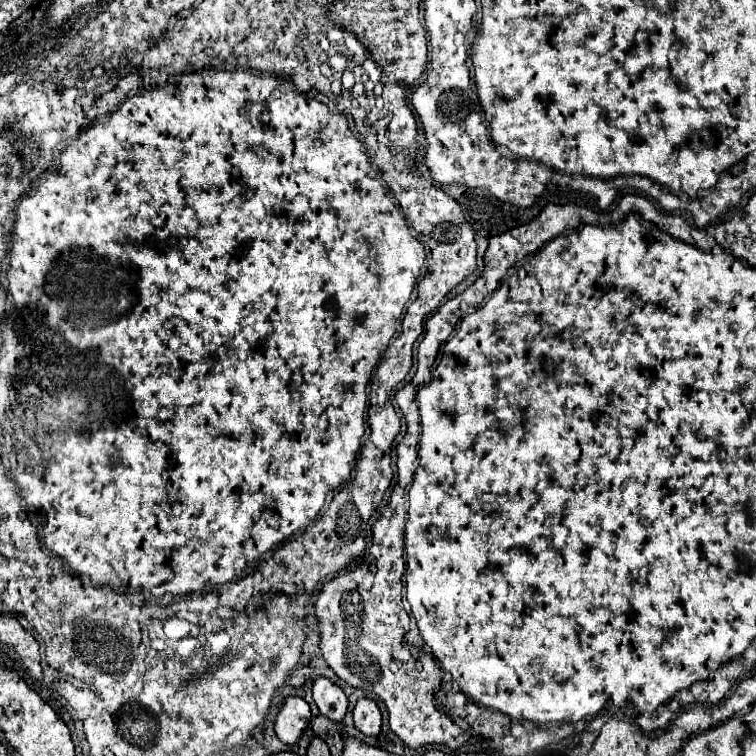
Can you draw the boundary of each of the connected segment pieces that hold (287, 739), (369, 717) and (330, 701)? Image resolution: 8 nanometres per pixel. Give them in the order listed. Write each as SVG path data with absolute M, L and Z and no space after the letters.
M287 696L275 718L275 734L285 744L295 744L311 720L309 704L299 696Z
M359 698L353 708L353 722L367 736L377 736L381 732L381 712L375 700Z
M317 678L313 682L313 688L315 688L313 700L315 700L319 712L335 722L343 720L343 716L347 712L347 704L349 704L345 692L337 684L333 684L329 678Z

